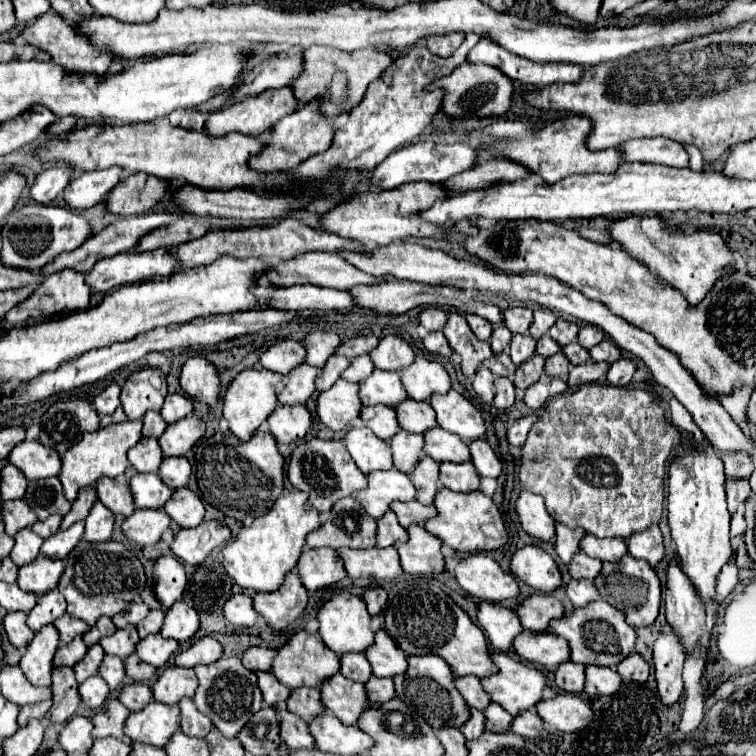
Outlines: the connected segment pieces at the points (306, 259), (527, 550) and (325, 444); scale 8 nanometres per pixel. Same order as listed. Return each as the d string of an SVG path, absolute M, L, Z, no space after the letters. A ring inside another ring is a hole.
M303 253L295 259L289 259L289 261L283 261L275 267L271 267L271 271L267 271L267 275L263 275L267 281L275 283L275 285L281 285L281 287L287 287L287 285L305 285L305 283L311 283L311 285L319 285L319 287L331 287L331 289L351 289L355 285L373 285L373 283L379 283L383 279L375 279L355 267L351 267L345 259L341 259L337 253Z
M527 545L513 555L511 571L517 579L543 593L553 593L563 585L557 563L541 547L535 545Z
M311 439L301 443L289 459L287 477L293 487L309 493L309 503L321 513L329 513L335 501L339 501L341 497L349 497L361 491L363 487L367 487L367 475L363 475L363 471L355 467L355 461L351 459L351 455L347 455L347 449L343 447L343 439L339 441Z

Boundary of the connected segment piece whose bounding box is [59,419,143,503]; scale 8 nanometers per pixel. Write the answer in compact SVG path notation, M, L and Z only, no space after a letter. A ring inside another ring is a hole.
M141 419L137 421L125 421L117 425L107 425L103 429L97 429L95 433L85 433L79 443L75 443L63 457L63 469L59 475L59 481L63 483L67 501L75 501L79 489L87 485L95 485L101 477L119 477L127 471L129 459L127 451L141 439Z

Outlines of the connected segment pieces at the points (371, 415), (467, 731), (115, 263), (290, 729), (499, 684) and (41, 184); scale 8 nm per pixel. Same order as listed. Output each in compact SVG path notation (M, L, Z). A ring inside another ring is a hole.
M363 407L361 419L379 439L385 439L385 441L389 441L393 435L401 431L395 409L391 407Z
M471 709L471 717L461 727L461 733L467 737L467 741L471 741L471 739L479 739L479 735L483 735L483 731L485 731L485 715L481 711Z
M167 249L149 253L119 253L107 259L99 259L95 267L85 275L87 285L95 293L107 293L115 287L143 283L149 279L165 277L173 269L173 259Z
M279 709L279 719L281 719L281 739L287 743L287 747L291 751L299 751L299 749L315 749L315 739L309 733L309 725L299 719L297 715L293 715L287 709Z
M493 653L493 663L499 667L497 675L485 677L483 687L495 703L501 703L513 717L523 709L533 709L543 699L547 675L531 665L523 665L505 653Z
M59 165L59 167L51 167L41 171L35 177L35 183L29 191L29 195L37 201L37 203L51 203L53 199L57 199L61 195L61 191L67 187L69 179L71 179L73 169L67 165Z

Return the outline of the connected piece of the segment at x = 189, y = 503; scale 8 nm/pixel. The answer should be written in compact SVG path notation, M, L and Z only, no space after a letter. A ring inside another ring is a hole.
M179 489L175 495L167 501L165 513L183 529L191 529L199 525L205 517L205 507L199 495L195 495L191 489Z

